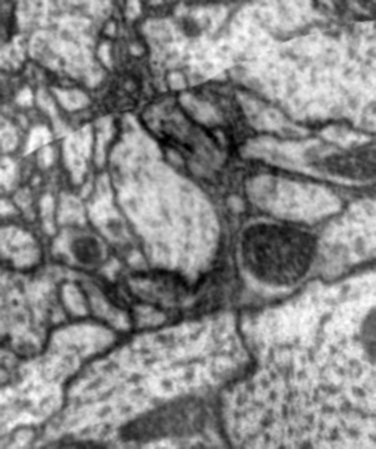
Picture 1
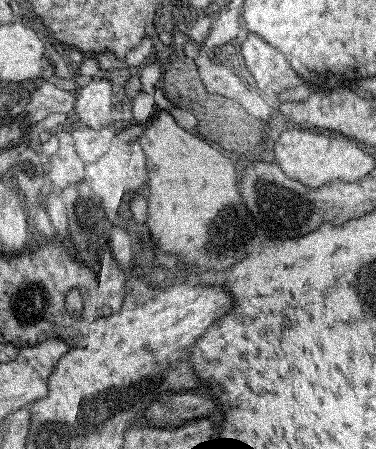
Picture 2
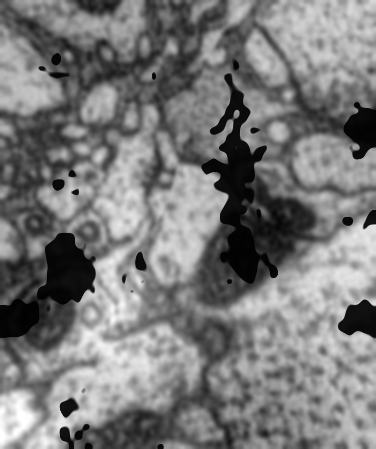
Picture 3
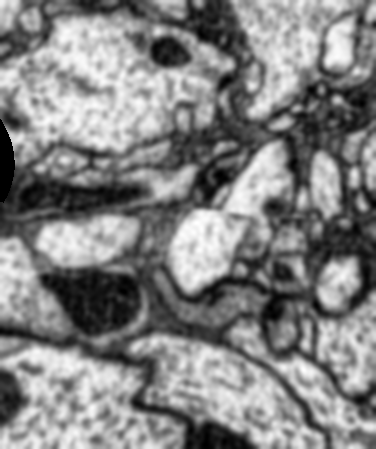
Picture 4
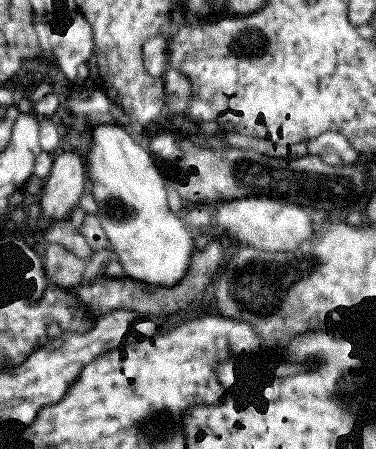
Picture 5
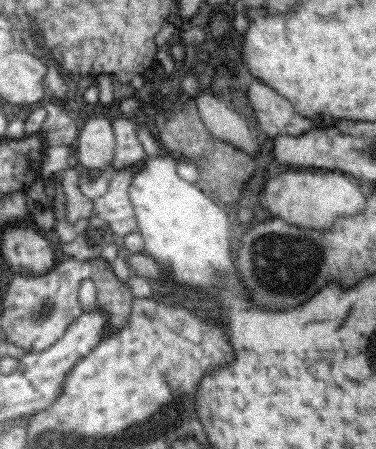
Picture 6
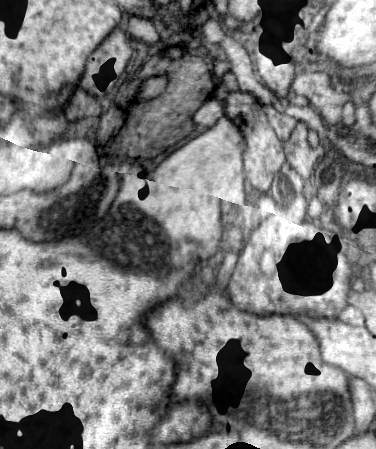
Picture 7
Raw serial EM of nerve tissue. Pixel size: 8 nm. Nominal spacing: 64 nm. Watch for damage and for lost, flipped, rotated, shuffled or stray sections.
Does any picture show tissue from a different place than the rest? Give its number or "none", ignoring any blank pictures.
none

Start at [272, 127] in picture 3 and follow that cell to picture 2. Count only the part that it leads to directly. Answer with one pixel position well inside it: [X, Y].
[220, 81]

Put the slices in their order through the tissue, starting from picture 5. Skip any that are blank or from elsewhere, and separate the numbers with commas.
5, 4, 1, 6, 2, 7, 3

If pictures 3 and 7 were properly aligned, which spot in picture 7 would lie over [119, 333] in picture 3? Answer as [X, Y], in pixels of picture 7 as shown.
[256, 315]

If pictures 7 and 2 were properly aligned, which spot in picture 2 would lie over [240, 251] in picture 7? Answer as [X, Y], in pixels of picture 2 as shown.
[114, 261]

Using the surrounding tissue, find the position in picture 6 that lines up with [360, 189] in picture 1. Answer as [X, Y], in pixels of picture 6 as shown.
[375, 180]

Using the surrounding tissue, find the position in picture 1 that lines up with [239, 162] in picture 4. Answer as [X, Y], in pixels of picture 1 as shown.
[156, 122]

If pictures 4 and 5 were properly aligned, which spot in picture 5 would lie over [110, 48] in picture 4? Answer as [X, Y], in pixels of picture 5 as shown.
[293, 42]

